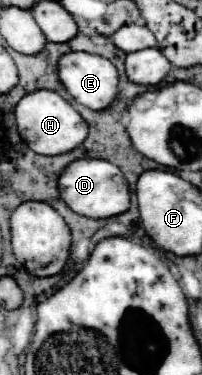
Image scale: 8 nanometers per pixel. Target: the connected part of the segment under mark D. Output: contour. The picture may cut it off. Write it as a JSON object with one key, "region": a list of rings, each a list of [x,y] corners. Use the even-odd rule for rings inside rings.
{"region":[[[85,158],[85,160],[71,162],[59,176],[59,190],[61,190],[61,198],[65,200],[65,204],[73,212],[83,214],[87,218],[119,216],[119,214],[127,212],[129,204],[131,204],[129,182],[123,176],[123,172],[109,160]]]}

